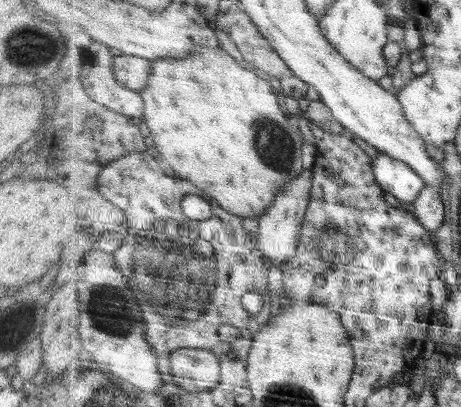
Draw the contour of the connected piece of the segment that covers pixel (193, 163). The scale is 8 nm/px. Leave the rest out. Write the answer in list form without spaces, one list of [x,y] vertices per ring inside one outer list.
[[[204,48],[200,52],[194,52],[183,59],[163,58],[153,61],[153,73],[149,76],[149,85],[140,91],[142,100],[146,103],[144,120],[151,131],[154,142],[160,152],[163,165],[171,166],[176,175],[191,182],[203,189],[205,194],[211,199],[218,201],[226,210],[241,216],[242,218],[259,218],[275,203],[276,197],[284,193],[284,188],[290,184],[291,180],[298,178],[305,170],[304,146],[305,138],[302,130],[291,118],[291,115],[278,100],[276,90],[272,88],[270,81],[260,78],[258,71],[247,70],[226,50],[212,50]]]

